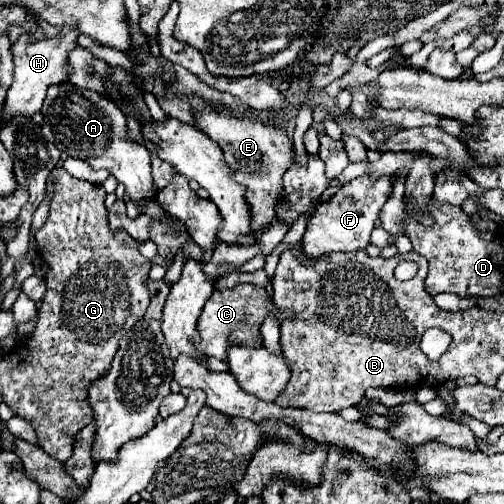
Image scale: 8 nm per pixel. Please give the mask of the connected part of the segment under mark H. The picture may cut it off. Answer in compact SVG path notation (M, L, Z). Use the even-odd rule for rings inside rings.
M64 29L62 37L44 39L38 43L28 43L28 37L20 35L18 41L12 45L12 61L14 61L14 83L6 93L4 101L4 121L10 123L14 117L32 117L42 109L42 101L50 85L62 85L68 81L68 67L66 55L70 49L76 47L76 29Z

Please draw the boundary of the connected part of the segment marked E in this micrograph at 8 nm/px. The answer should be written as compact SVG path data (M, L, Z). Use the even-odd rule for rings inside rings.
M192 97L192 109L198 111L198 125L212 141L216 141L222 149L224 163L228 163L234 171L234 177L240 185L246 187L244 199L252 213L252 231L266 229L276 217L276 205L282 199L282 177L294 163L294 145L282 129L276 129L270 123L260 123L254 119L238 119L232 115L220 115L216 105L202 101L200 97Z

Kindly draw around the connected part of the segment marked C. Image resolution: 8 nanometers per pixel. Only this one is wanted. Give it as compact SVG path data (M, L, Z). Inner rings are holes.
M236 285L232 289L214 289L210 299L204 305L204 313L200 315L200 343L196 347L200 353L227 360L228 345L244 345L244 347L258 347L264 345L260 325L262 321L272 315L278 323L296 317L292 311L280 311L268 297L264 287L258 285Z

